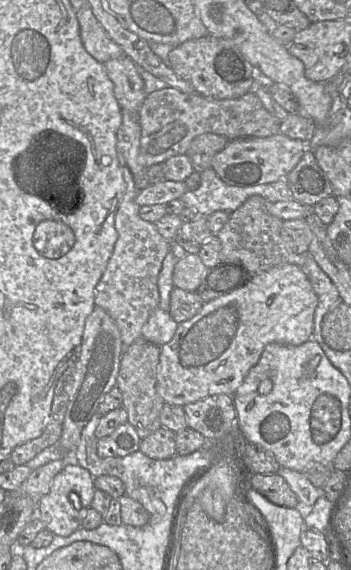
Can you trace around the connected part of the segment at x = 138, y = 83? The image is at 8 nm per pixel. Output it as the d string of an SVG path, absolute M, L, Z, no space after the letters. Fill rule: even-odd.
M123 55L106 61L104 67L114 85L114 96L121 110L137 117L146 93L136 63L129 56Z

